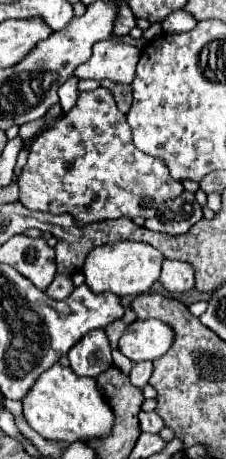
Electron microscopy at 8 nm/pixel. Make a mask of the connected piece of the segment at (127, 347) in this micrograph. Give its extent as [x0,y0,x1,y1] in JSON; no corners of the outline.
[119,319,175,363]

